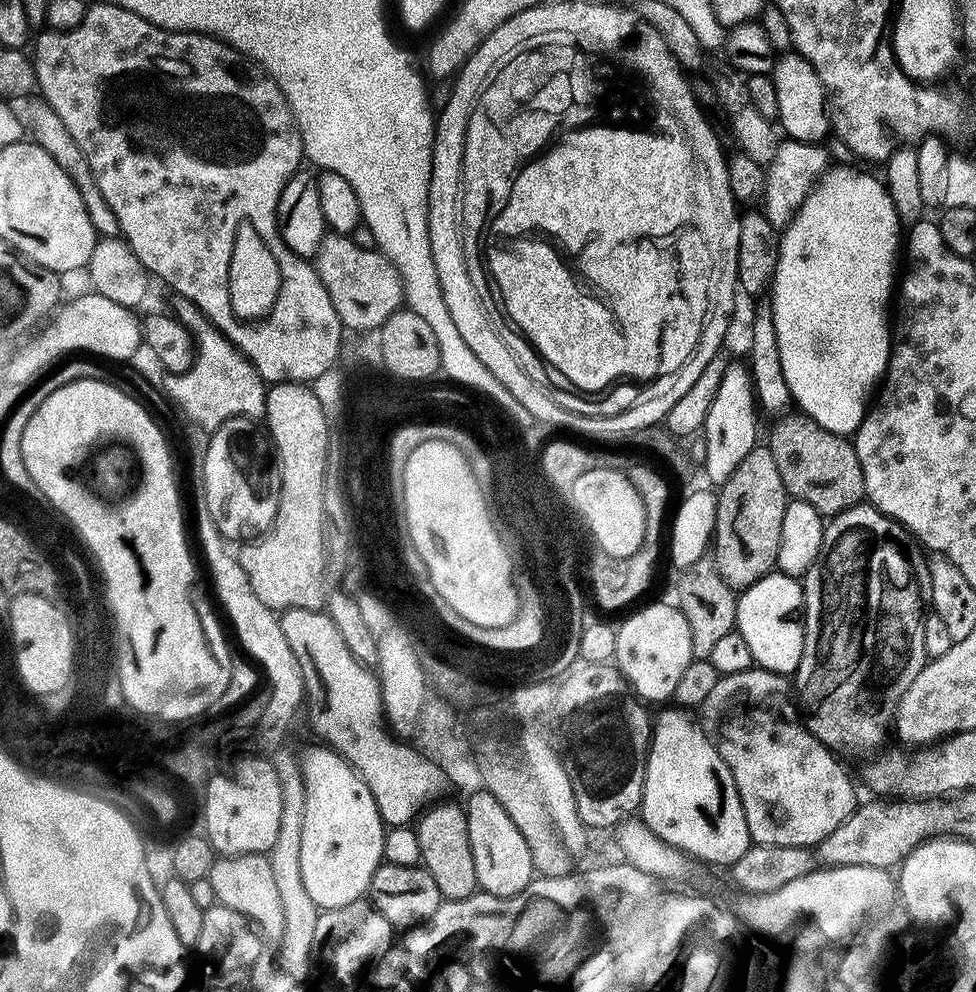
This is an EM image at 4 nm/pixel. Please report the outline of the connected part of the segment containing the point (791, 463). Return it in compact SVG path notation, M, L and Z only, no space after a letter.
M799 410L785 411L777 420L780 421L773 426L772 433L766 440L766 447L770 450L770 454L774 454L774 463L778 465L778 475L782 477L782 486L791 499L801 500L814 506L814 510L818 510L825 518L845 512L847 508L853 508L855 504L865 499L862 466L858 462L855 443L849 437L834 434L826 430L826 426L818 426L814 418L804 415Z

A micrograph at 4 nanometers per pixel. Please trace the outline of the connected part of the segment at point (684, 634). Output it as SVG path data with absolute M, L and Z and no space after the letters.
M668 604L637 607L637 612L626 617L616 628L614 663L633 693L645 702L671 701L678 690L678 682L682 682L682 674L686 674L686 666L693 662L690 626L686 626L686 618L682 618L680 609Z

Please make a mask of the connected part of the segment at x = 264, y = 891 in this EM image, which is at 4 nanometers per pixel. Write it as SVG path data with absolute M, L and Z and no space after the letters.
M255 852L241 856L220 856L210 866L207 880L210 886L214 886L217 904L238 910L238 914L256 925L261 937L269 941L272 939L272 942L279 941L282 934L282 905L267 855Z

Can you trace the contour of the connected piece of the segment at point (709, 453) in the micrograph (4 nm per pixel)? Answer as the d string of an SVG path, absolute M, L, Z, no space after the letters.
M732 362L727 365L718 384L717 393L714 394L713 401L710 402L709 409L706 410L702 429L706 440L706 458L702 463L702 470L713 480L713 485L716 486L724 484L726 478L730 478L730 474L734 474L734 469L738 466L738 462L742 462L742 458L746 458L746 454L750 454L750 450L757 447L758 444L758 440L756 440L756 412L758 413L758 405L752 390L752 373L743 363L740 364L733 364Z

